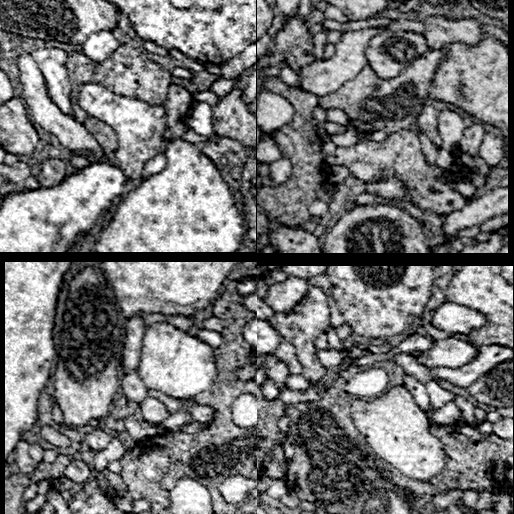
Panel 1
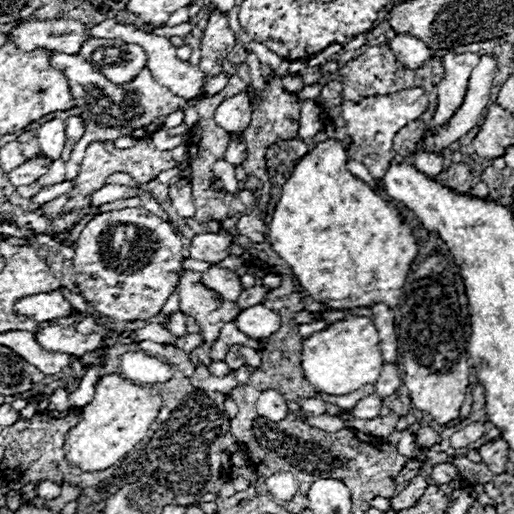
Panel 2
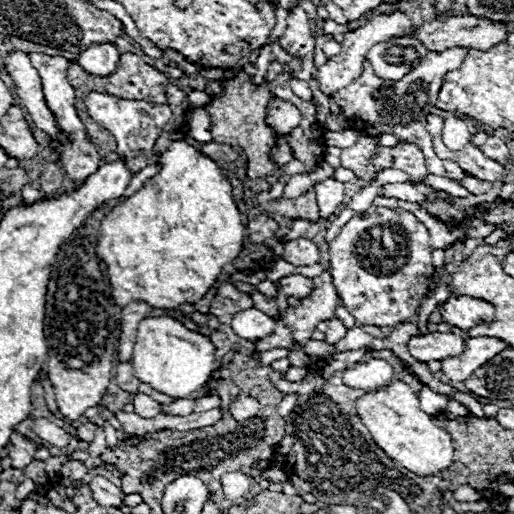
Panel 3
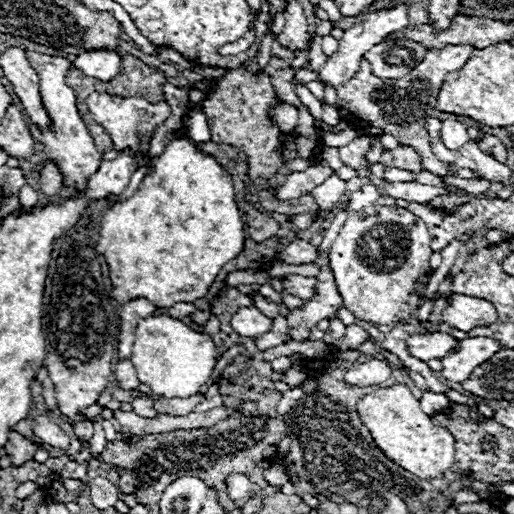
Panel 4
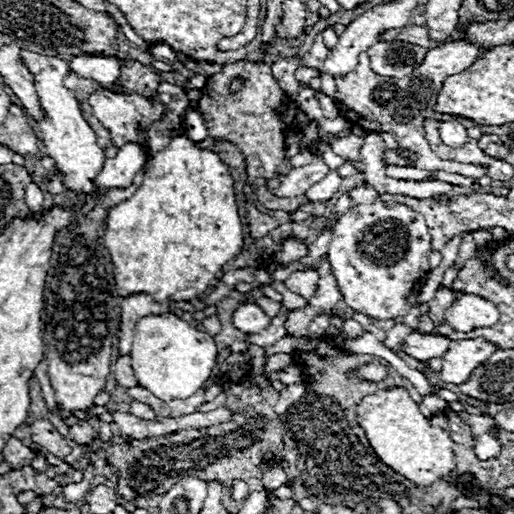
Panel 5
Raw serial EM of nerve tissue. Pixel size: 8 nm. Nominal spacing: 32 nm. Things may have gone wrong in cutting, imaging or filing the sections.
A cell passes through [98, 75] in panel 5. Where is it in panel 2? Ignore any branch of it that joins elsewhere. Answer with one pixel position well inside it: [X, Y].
[409, 49]

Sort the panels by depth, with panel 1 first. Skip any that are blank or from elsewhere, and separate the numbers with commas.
1, 2, 3, 4, 5

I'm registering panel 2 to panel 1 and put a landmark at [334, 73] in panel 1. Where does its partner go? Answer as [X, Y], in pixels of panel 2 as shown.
[175, 79]

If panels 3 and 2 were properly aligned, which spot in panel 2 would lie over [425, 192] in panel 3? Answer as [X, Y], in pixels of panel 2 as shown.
[83, 195]

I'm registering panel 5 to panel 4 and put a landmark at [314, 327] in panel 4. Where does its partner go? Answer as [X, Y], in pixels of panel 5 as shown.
[314, 324]

